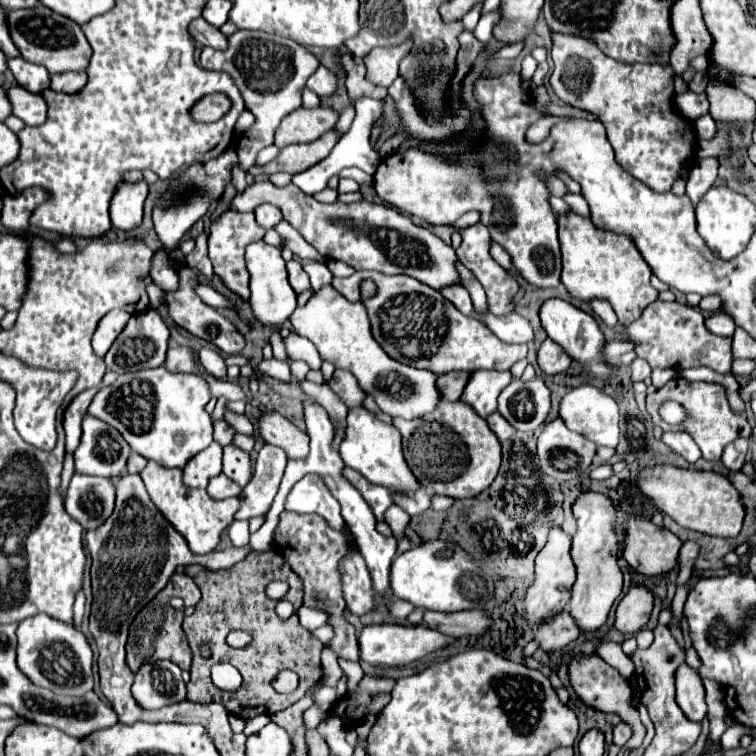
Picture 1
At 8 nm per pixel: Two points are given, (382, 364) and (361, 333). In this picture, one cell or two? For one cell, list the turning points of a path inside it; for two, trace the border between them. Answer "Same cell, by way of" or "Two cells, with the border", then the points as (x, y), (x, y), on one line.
Same cell, by way of (366, 351)

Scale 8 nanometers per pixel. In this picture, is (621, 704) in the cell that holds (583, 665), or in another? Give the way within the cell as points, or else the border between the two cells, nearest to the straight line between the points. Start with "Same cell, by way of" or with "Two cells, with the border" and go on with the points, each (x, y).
Same cell, by way of (615, 706)

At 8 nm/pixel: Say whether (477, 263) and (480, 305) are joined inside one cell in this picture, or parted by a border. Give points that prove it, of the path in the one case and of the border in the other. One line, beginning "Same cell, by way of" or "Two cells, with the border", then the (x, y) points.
Two cells, with the border (458, 261), (465, 268), (468, 268), (472, 275), (475, 275), (476, 281), (479, 281), (481, 286), (483, 286), (487, 295), (490, 313)

